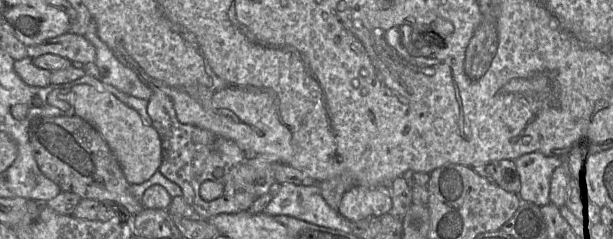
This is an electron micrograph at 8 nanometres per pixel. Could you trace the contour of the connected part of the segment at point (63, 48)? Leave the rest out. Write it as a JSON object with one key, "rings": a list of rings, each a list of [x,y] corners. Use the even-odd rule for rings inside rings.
{"rings":[[[67,32],[41,44],[26,47],[27,57],[55,54],[70,60],[73,65],[87,65],[96,59],[96,48],[84,36]]]}

